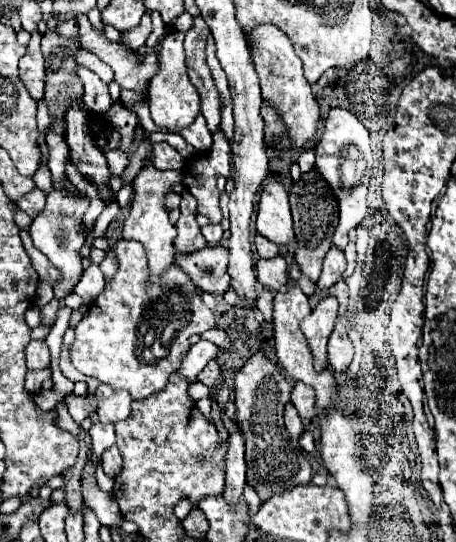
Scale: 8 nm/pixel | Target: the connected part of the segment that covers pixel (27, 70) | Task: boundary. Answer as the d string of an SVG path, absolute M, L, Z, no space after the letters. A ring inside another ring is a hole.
M39 31L31 33L27 53L19 61L19 77L35 101L43 97L43 89L45 89L45 59L39 43L41 43L41 33Z

